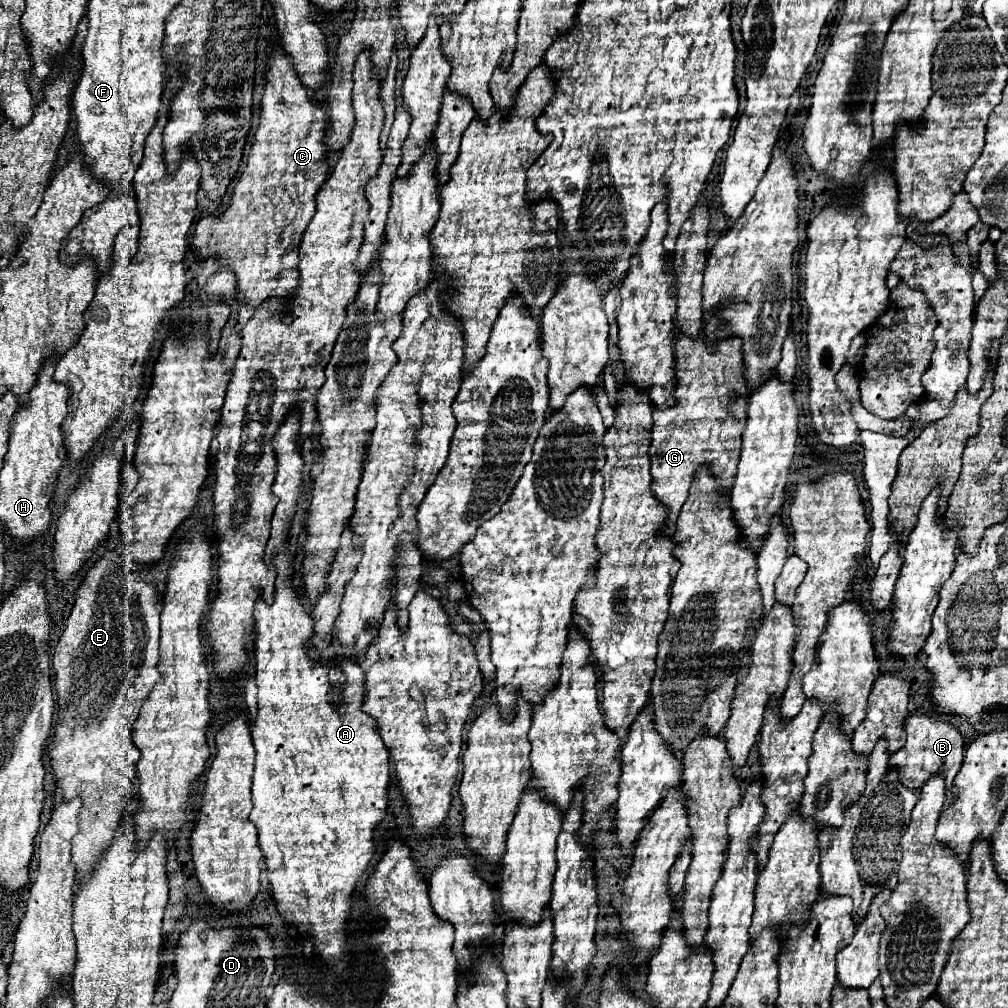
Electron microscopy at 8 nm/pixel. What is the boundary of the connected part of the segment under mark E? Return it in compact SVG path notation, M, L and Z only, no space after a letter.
M116 549L116 551L108 551L108 555L100 557L86 573L86 577L82 579L80 587L76 589L76 595L74 595L74 607L70 611L70 617L66 621L66 629L54 649L54 657L52 657L52 663L54 663L54 671L56 671L56 679L54 679L54 685L56 685L56 695L58 695L58 719L56 719L56 727L54 727L54 739L52 739L52 745L50 745L50 763L52 763L52 769L54 769L54 779L56 779L56 785L62 789L62 797L64 799L72 799L76 795L82 797L82 809L80 809L80 831L78 835L72 839L72 859L74 859L74 865L76 865L76 879L82 881L86 879L88 871L94 869L94 863L100 859L100 853L108 847L108 843L112 841L114 837L114 831L120 823L120 817L124 815L126 811L126 805L130 801L130 781L132 777L136 775L136 763L140 759L140 751L138 747L132 743L132 731L134 731L134 723L138 719L138 711L140 711L140 705L142 701L148 697L148 693L152 691L152 687L158 683L160 675L156 671L156 665L158 665L158 659L160 659L160 653L158 653L158 639L160 639L160 597L158 597L158 591L154 587L154 583L142 573L142 571L132 571L126 563L124 563L124 557L122 553Z

